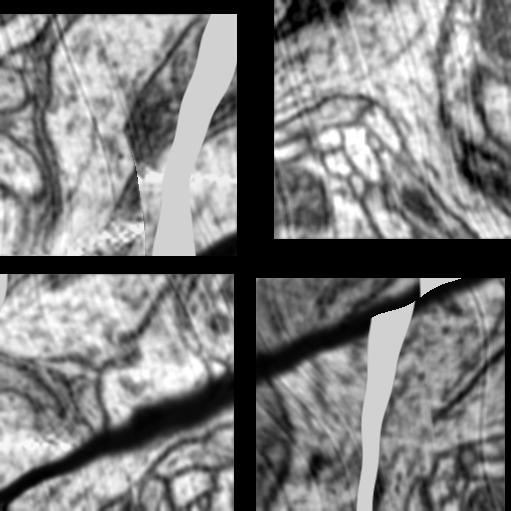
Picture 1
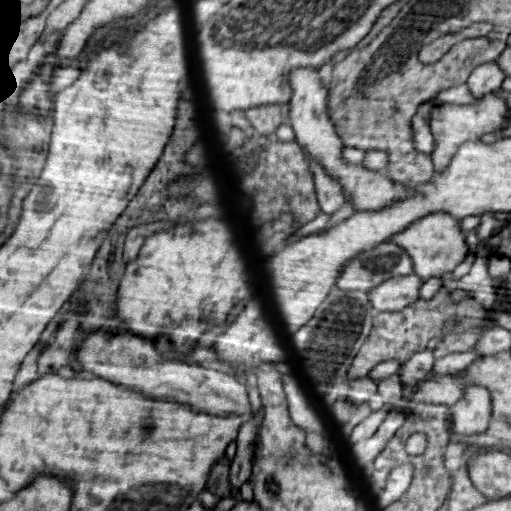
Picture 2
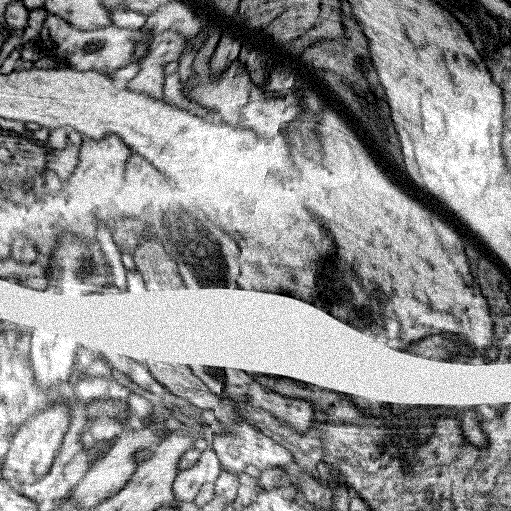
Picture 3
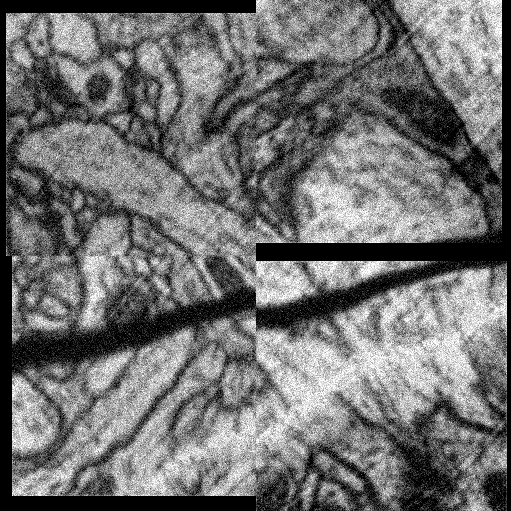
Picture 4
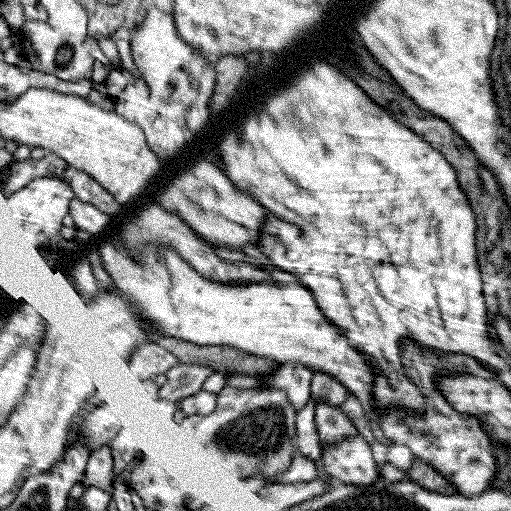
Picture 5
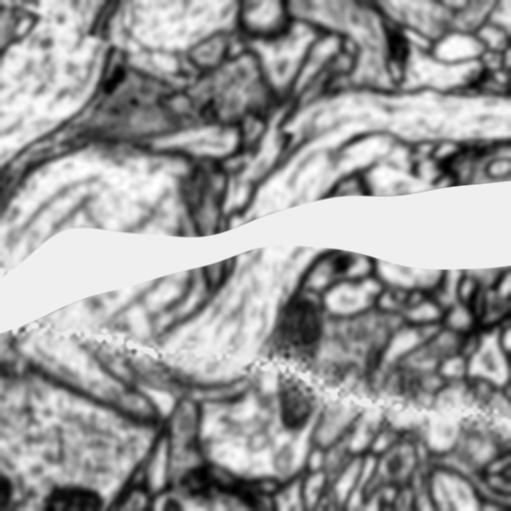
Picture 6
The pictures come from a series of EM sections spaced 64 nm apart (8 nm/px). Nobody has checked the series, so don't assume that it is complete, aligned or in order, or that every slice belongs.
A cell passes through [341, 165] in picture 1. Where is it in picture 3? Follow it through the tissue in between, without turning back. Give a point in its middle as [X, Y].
[248, 486]

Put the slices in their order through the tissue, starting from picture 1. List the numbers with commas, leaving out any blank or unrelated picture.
1, 5, 4, 3, 6, 2

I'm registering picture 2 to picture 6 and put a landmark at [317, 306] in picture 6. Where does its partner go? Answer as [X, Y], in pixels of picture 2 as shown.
[365, 303]

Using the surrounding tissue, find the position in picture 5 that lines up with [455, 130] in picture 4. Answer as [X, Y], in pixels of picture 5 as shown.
[351, 44]

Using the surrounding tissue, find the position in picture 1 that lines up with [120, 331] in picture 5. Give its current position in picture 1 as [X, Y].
[418, 115]

